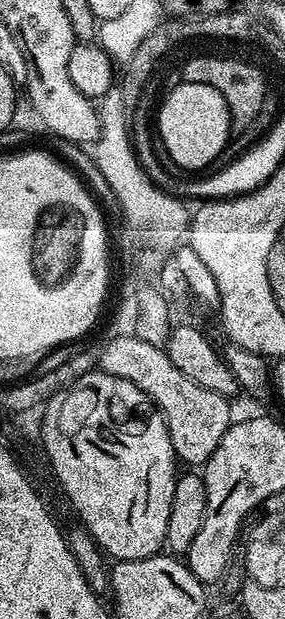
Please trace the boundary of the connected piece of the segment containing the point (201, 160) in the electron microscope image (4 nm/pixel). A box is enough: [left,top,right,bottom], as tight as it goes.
[158,81,233,170]

